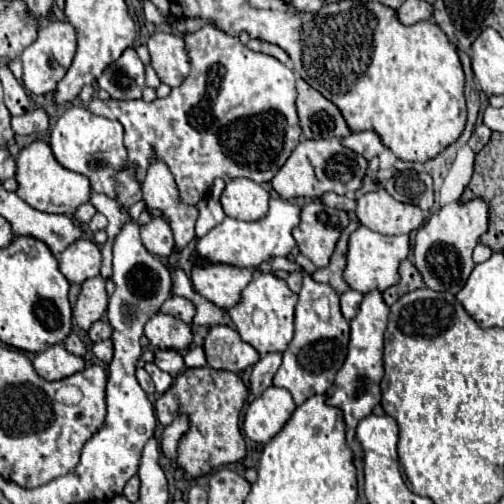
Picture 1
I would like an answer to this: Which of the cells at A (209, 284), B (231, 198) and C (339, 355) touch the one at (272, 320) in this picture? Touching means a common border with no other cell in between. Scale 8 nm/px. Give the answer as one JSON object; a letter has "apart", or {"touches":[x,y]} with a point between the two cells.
{"A":{"touches":[240,293]},"B":"apart","C":{"touches":[293,323]}}

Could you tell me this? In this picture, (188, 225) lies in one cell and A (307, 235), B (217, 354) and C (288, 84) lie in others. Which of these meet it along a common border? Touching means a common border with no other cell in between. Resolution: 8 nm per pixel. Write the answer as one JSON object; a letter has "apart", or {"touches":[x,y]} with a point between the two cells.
{"A":"apart","B":"apart","C":{"touches":[170,173]}}

